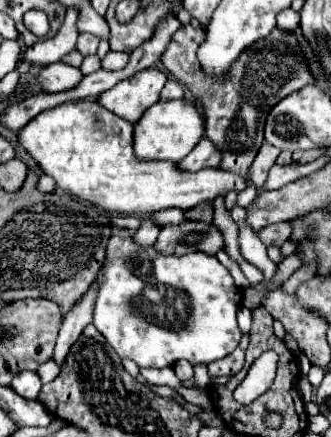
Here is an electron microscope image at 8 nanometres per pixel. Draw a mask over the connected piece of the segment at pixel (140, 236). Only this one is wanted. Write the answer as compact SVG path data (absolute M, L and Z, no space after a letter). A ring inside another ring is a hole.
M142 217L142 225L138 231L134 231L132 241L140 247L150 247L154 245L158 233L160 233L160 227L152 227L152 223L148 223L148 217Z

